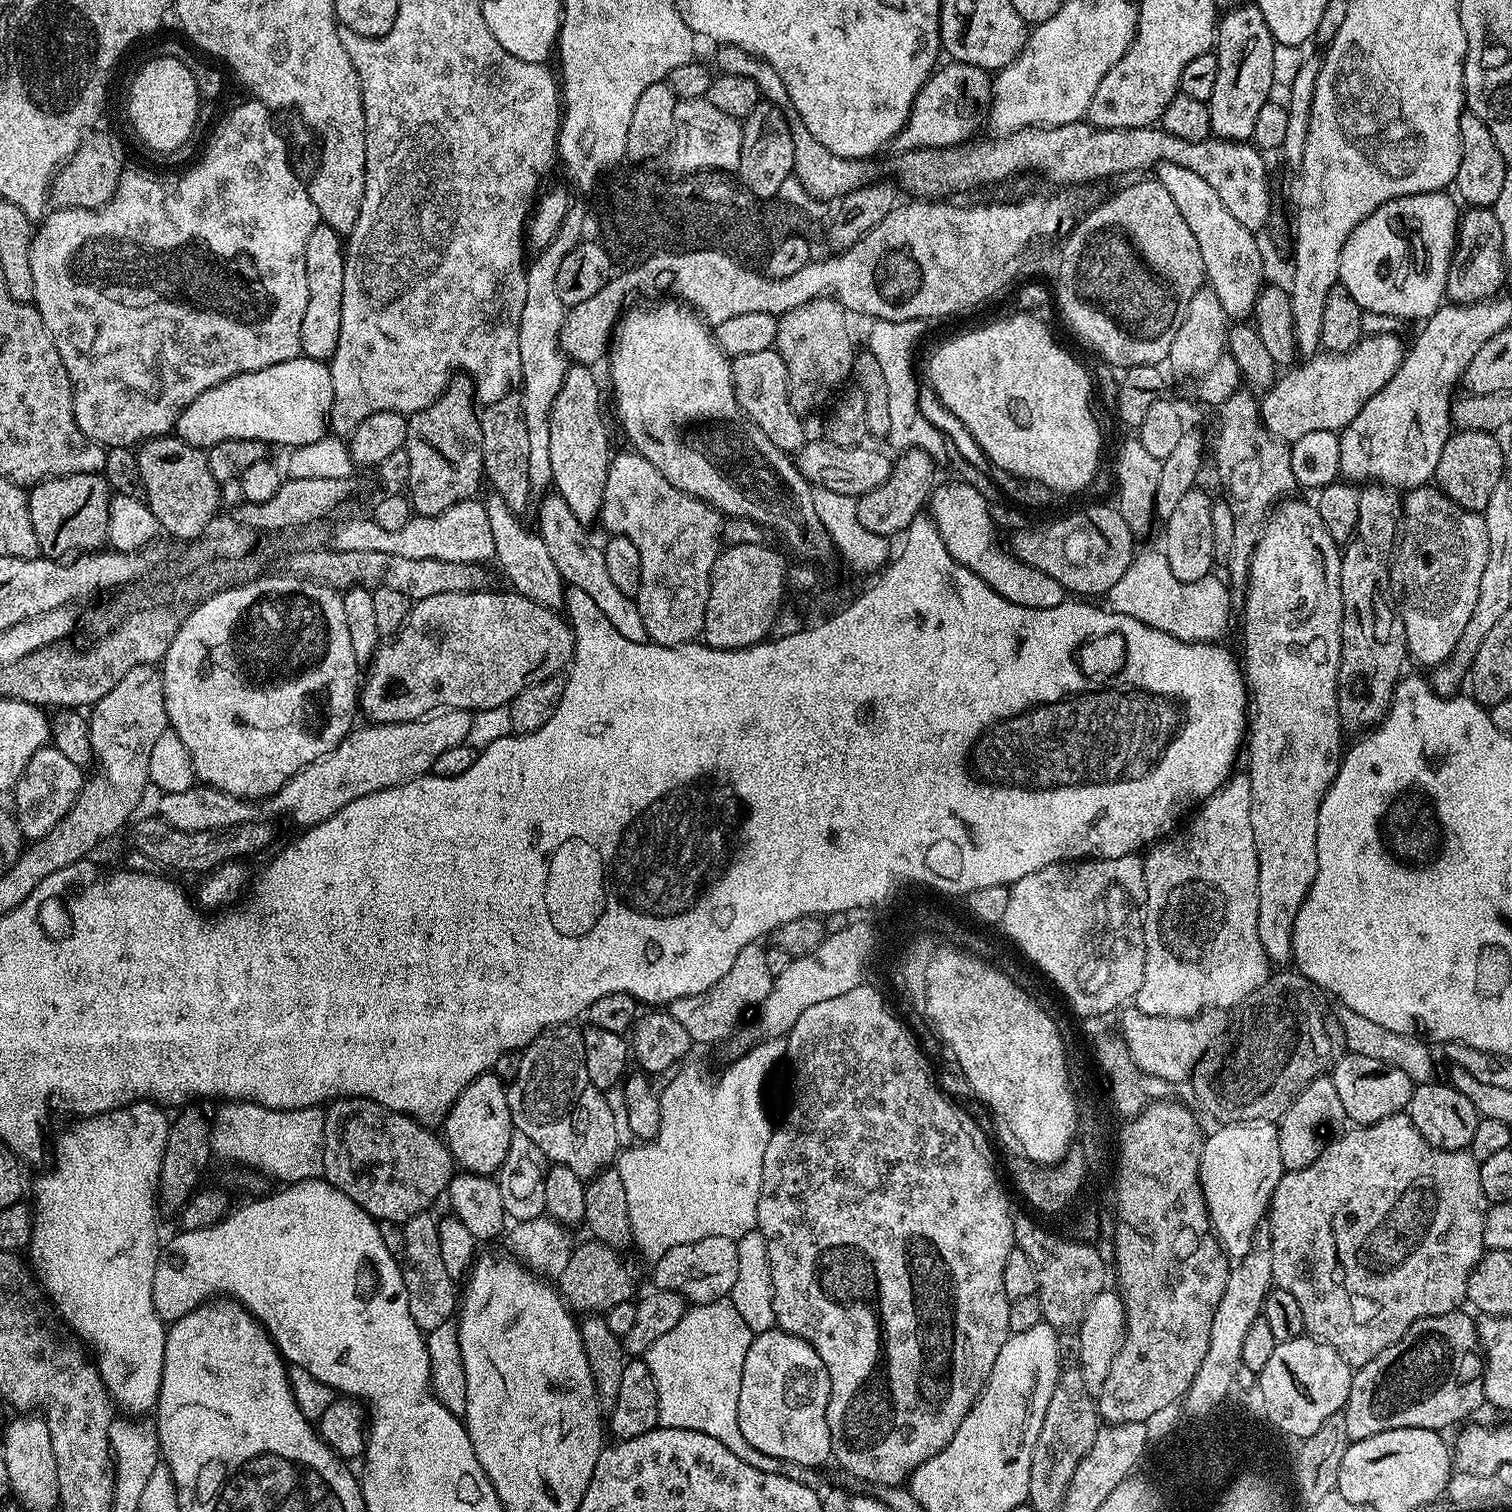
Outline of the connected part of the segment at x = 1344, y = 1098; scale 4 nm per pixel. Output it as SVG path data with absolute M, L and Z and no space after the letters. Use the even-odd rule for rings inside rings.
M1348 1052L1341 1056L1330 1075L1345 1117L1356 1126L1382 1122L1382 1118L1405 1111L1412 1097L1414 1085L1402 1070L1386 1066L1386 1062L1377 1062L1374 1058L1365 1058L1363 1054Z

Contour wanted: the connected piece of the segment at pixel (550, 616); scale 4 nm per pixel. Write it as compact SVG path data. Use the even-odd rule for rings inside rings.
M507 590L508 592L447 592L446 594L434 594L434 598L422 598L415 601L408 609L408 617L402 622L400 629L390 642L380 646L367 665L362 676L362 683L358 693L358 708L364 712L373 724L397 724L398 722L410 722L427 712L433 712L439 708L466 708L469 712L488 711L492 707L511 705L514 697L522 694L530 686L542 682L546 678L563 673L569 667L576 651L576 637L572 635L572 626L559 611L542 606L538 602L530 602L530 598L521 596L519 591Z

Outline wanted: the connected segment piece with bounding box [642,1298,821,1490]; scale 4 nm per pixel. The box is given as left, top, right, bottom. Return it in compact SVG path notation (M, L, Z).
M731 1299L715 1300L709 1304L698 1304L689 1307L684 1316L674 1326L650 1346L642 1359L648 1365L650 1374L654 1378L654 1390L658 1390L658 1418L659 1427L677 1428L678 1430L698 1430L698 1434L710 1434L710 1438L718 1438L730 1454L738 1454L746 1466L754 1466L754 1470L762 1470L765 1474L780 1474L784 1478L793 1479L811 1489L818 1490L820 1485L820 1472L800 1462L787 1461L762 1454L762 1450L754 1450L742 1430L738 1426L738 1394L742 1394L742 1362L746 1362L746 1350L750 1350L753 1332L746 1322L742 1322L742 1314L734 1310Z

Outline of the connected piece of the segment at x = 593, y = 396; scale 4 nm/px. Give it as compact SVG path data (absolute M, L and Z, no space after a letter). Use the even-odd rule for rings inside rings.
M573 363L562 378L562 388L554 398L550 410L550 474L555 495L565 500L566 506L586 526L600 519L602 494L606 490L608 473L608 428L600 413L600 384L591 367Z

